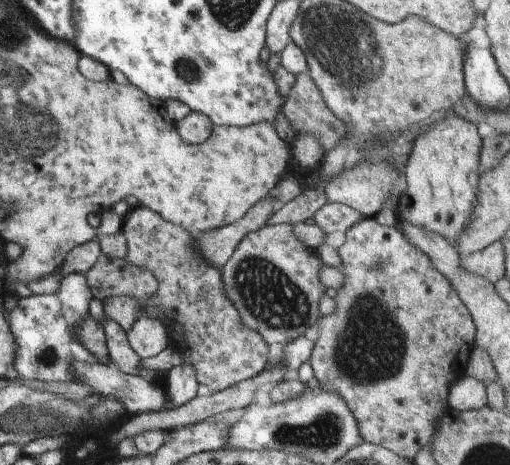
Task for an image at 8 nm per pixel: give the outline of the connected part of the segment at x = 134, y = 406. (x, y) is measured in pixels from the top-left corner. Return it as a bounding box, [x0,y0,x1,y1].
[71,363,167,415]

